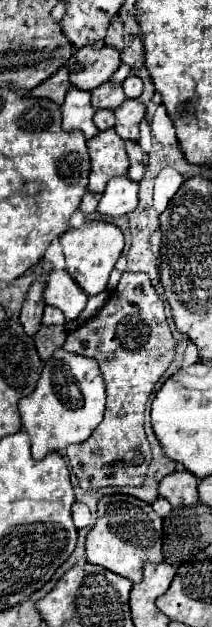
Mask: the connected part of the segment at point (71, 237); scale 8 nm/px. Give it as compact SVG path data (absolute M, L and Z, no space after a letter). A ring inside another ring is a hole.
M87 221L83 227L71 229L61 237L63 255L65 255L65 271L77 281L77 285L87 295L97 295L105 291L109 273L113 271L121 251L123 251L123 233L117 225L105 221Z

